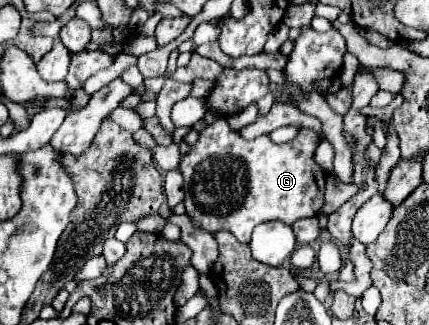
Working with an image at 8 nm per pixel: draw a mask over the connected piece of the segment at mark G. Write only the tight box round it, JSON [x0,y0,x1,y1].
[179,119,325,243]

